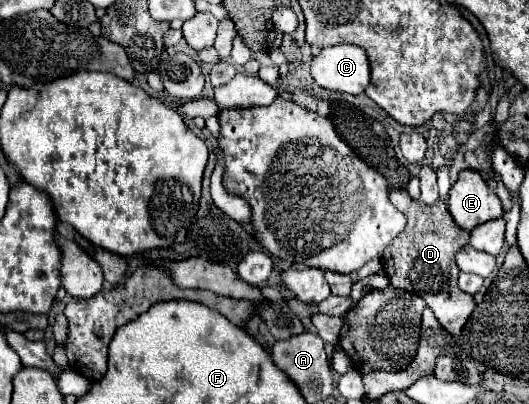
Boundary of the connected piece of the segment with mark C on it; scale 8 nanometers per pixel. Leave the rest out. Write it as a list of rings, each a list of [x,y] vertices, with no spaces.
[[[353,44],[323,48],[311,62],[313,80],[327,90],[363,94],[369,86],[369,62],[363,48]]]

